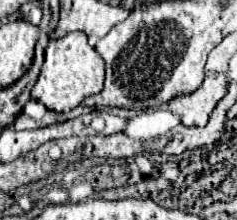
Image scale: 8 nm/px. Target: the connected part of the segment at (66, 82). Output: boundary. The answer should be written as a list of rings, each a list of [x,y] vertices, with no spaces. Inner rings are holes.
[[[73,31],[61,39],[49,41],[45,49],[45,63],[41,67],[41,75],[33,87],[31,97],[41,101],[47,109],[57,113],[69,113],[77,107],[85,97],[95,95],[103,89],[105,83],[105,61],[89,45],[87,35],[83,31]]]

